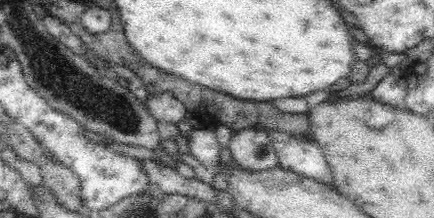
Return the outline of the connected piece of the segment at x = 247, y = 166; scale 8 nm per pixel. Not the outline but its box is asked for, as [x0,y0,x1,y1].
[228,128,280,172]

